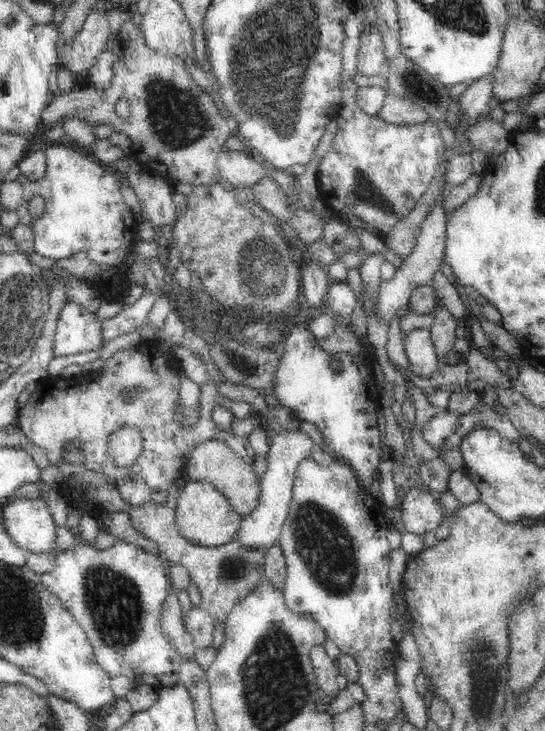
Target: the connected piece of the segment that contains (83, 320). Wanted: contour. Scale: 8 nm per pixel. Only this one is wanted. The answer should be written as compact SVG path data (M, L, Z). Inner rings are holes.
M69 302L62 310L54 336L54 355L71 356L103 348L103 322L76 302Z

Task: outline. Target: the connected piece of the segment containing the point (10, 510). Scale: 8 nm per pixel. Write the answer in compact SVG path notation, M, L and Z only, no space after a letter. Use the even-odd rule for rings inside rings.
M16 498L4 508L3 518L6 532L16 546L36 554L58 549L57 525L41 498Z

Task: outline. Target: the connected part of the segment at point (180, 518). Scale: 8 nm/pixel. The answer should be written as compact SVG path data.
M189 478L180 490L175 508L175 523L180 536L198 546L215 547L236 538L243 518L231 509L228 499L208 481Z

